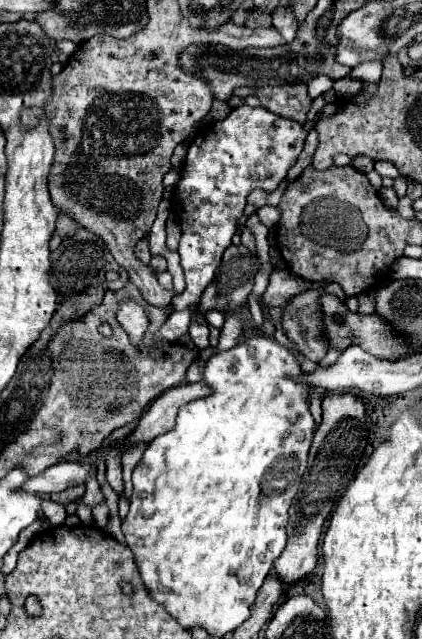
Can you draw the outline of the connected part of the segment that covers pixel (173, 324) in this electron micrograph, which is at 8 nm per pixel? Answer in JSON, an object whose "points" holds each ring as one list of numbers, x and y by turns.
{"points":[[173,310,167,318,167,322,161,326,161,330,157,332,157,344,163,342,163,340,179,340,179,336,187,334,187,328,189,328,189,320,191,320,193,312,191,310]]}

